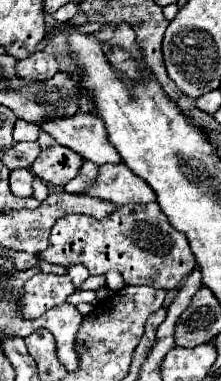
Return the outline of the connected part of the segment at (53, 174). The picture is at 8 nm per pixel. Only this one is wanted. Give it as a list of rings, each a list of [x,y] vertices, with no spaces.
[[[40,132],[38,142],[40,142],[40,154],[32,164],[32,172],[38,178],[56,186],[64,186],[64,182],[72,180],[80,172],[84,164],[84,158],[80,154],[68,150],[66,146],[60,146],[46,132]]]

